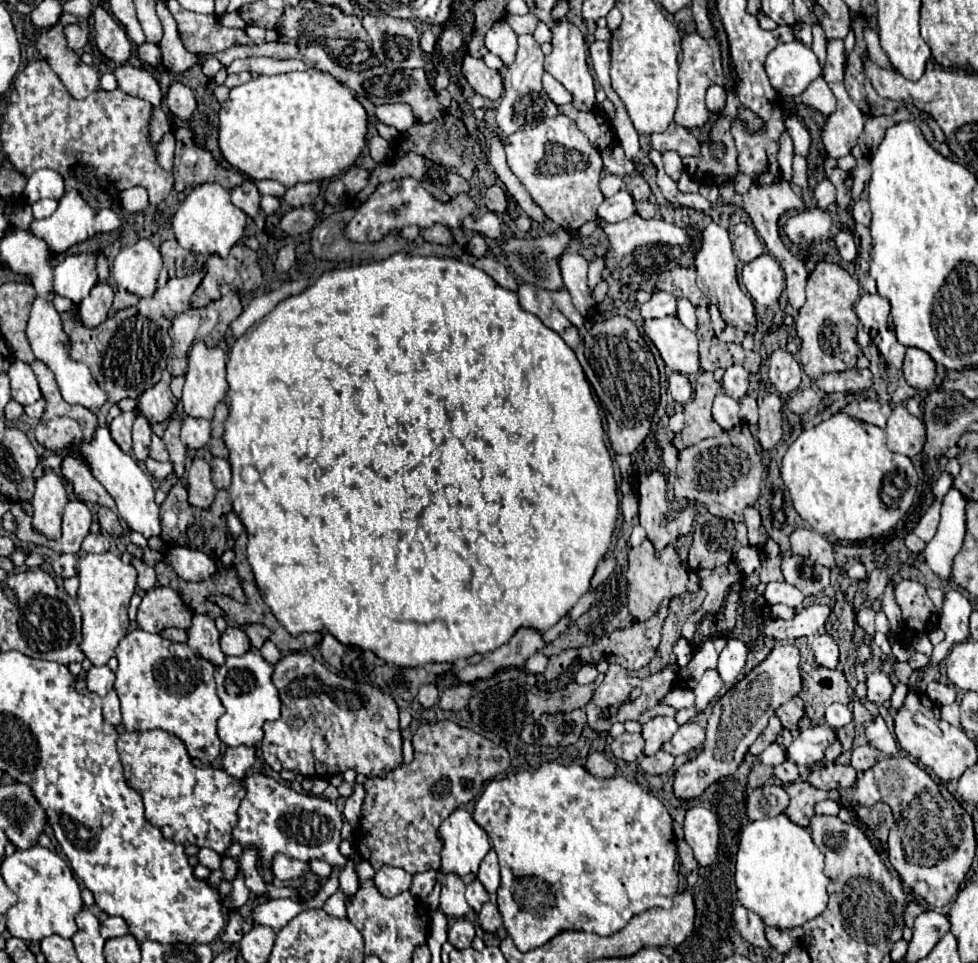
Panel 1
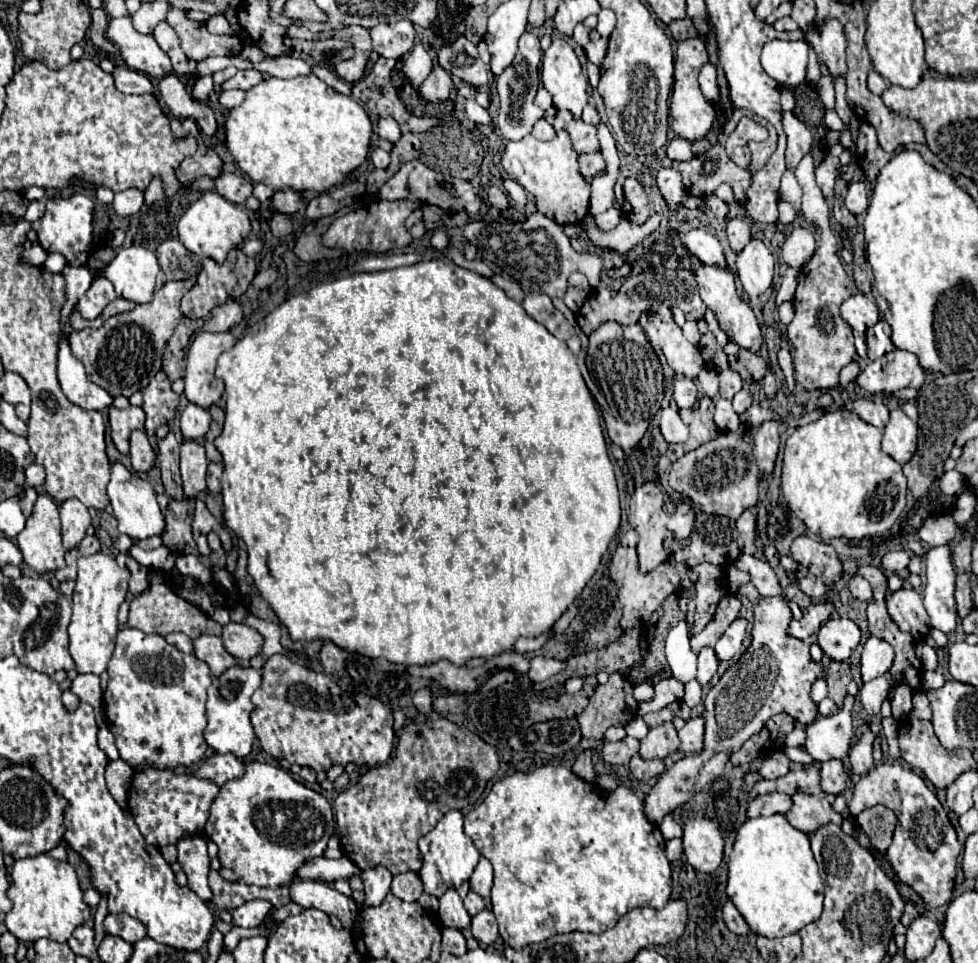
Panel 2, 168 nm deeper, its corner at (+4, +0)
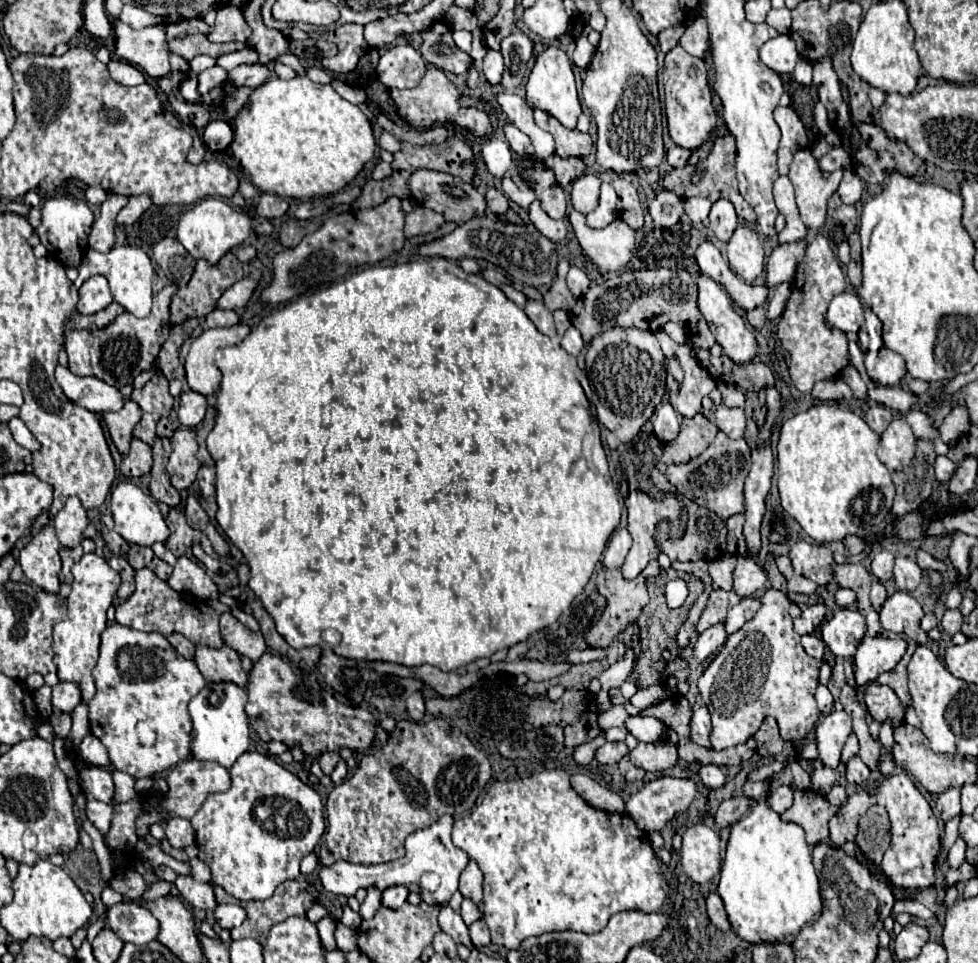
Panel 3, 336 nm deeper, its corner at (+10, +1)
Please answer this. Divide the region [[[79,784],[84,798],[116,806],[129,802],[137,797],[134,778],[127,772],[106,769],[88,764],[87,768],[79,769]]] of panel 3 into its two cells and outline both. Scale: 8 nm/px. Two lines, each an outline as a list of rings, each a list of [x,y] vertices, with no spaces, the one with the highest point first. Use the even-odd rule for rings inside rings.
[[[88,764],[78,772],[84,798],[113,805],[115,784],[111,770]]]
[[[112,769],[112,777],[115,784],[115,795],[113,805],[129,802],[132,798],[137,797],[134,784],[136,784],[137,778],[134,778],[127,772],[121,772],[121,770]]]

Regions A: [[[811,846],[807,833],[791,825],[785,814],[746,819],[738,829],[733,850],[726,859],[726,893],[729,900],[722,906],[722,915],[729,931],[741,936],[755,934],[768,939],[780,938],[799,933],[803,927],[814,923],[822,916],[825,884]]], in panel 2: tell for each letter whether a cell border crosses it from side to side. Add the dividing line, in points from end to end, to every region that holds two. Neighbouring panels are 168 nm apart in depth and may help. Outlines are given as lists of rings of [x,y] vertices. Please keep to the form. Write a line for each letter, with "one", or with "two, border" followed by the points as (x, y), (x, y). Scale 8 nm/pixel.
A: two, border (728, 900), (734, 905), (751, 933)

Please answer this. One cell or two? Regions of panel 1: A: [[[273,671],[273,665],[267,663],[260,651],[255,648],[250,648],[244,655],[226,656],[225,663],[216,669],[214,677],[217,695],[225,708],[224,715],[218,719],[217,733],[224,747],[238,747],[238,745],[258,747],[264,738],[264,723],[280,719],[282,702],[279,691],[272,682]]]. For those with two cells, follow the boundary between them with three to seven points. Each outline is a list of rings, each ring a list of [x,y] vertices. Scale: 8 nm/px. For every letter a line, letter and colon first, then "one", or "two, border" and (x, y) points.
A: one

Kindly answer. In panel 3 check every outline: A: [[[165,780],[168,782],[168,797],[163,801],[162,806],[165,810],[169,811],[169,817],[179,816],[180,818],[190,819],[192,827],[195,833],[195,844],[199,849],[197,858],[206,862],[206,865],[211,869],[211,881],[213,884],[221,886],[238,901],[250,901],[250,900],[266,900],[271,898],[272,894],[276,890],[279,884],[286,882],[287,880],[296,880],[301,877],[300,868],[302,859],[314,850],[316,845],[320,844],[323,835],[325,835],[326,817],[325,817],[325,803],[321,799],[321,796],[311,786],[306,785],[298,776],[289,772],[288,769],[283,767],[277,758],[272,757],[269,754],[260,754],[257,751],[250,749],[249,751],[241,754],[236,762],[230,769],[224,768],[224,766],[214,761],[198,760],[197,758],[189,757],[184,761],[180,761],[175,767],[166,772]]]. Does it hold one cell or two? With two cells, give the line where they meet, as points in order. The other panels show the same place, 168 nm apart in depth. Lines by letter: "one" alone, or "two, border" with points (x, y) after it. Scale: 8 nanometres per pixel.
A: two, border (229, 769), (229, 788), (209, 793), (201, 806), (191, 816), (191, 819)

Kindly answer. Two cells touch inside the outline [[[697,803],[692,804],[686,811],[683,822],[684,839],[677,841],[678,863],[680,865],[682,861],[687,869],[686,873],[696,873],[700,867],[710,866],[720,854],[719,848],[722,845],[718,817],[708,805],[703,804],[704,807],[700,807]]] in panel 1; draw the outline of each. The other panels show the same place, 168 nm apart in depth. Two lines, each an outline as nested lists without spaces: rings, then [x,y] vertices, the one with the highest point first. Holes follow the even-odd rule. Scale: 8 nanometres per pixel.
[[[692,804],[685,813],[683,822],[684,839],[692,848],[700,867],[710,866],[720,854],[722,845],[718,817],[708,805]]]
[[[680,839],[677,841],[677,856],[678,863],[686,867],[686,873],[696,873],[699,872],[699,863],[697,863],[696,858],[693,855],[692,848],[689,847],[685,839]]]

